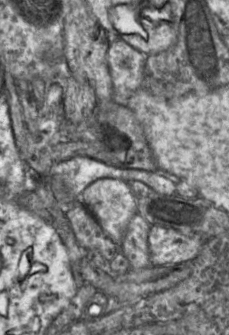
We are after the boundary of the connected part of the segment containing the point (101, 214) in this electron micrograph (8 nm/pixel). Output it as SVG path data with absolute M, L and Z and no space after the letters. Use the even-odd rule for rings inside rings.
M97 179L82 191L80 201L121 247L128 224L137 213L137 202L129 184L120 179Z

